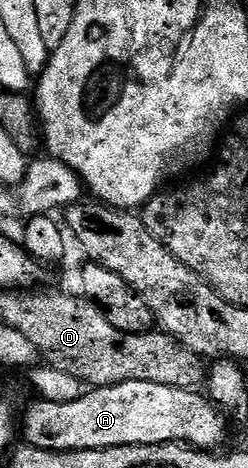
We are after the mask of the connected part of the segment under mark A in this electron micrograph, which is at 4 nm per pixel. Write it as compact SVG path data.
M122 382L105 388L92 388L74 402L59 404L32 398L18 424L22 436L24 432L23 443L51 452L177 442L201 450L219 449L216 447L228 436L229 421L207 395L200 393L199 396L198 393L187 388L158 386L158 382Z

